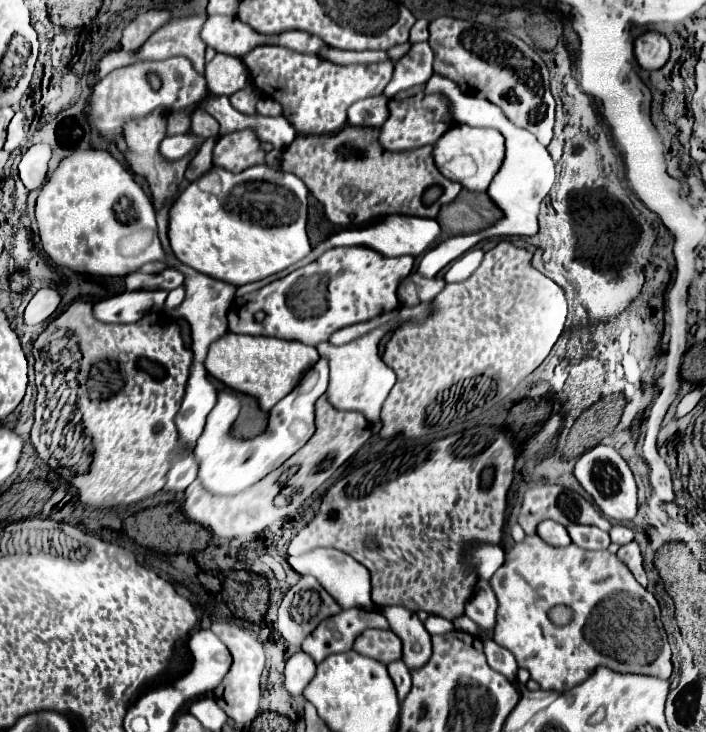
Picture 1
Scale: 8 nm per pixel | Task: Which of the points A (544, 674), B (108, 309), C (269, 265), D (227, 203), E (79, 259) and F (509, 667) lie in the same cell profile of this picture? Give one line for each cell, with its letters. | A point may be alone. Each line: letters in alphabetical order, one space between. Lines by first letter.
A
B
C D
E
F

